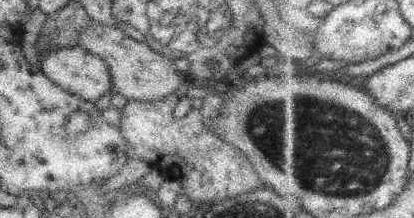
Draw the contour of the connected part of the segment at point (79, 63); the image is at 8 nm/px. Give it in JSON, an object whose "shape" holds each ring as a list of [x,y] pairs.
{"shape":[[[82,46],[59,48],[36,58],[40,70],[61,90],[87,101],[94,101],[111,90],[108,67],[97,56],[84,50]]]}

